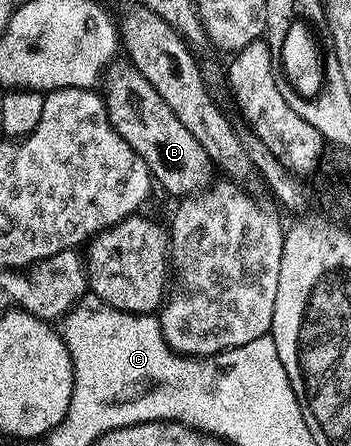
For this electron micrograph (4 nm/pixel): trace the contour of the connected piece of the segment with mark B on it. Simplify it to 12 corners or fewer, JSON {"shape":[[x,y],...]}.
{"shape":[[131,62],[102,80],[112,127],[153,180],[187,197],[212,158]]}

